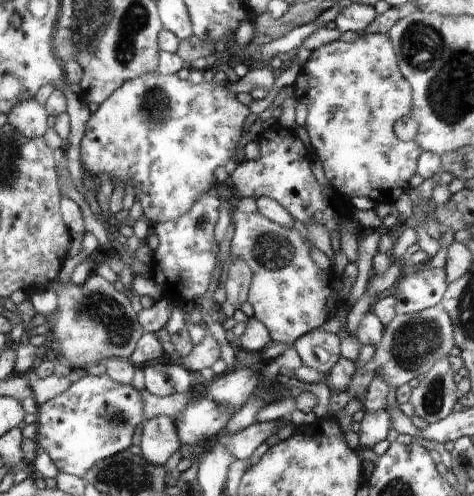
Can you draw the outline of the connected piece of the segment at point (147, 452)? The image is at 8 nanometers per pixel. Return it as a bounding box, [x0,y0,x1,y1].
[139,416,181,466]

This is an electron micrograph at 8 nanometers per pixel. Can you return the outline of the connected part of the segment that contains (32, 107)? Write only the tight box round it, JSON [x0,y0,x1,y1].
[7,98,48,138]

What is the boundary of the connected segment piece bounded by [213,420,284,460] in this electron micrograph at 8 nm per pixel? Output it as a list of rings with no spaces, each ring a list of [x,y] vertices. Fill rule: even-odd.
[[[281,420],[255,422],[236,434],[223,433],[213,441],[224,444],[236,456],[236,459],[247,460],[269,437],[277,434],[278,428],[282,425],[284,423]]]

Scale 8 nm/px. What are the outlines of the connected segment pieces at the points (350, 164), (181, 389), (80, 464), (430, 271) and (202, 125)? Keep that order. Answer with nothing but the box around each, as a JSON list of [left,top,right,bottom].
[[292,32,423,205],[143,364,193,396],[37,373,146,478],[394,266,448,315],[78,72,250,224]]

